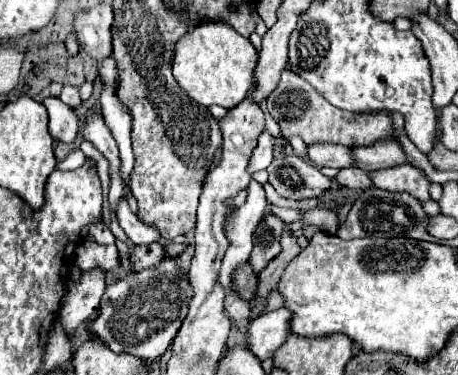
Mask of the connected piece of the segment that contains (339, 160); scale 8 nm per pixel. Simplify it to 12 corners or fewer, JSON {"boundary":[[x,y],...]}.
{"boundary":[[333,143],[307,145],[317,167],[353,167],[351,149]]}

